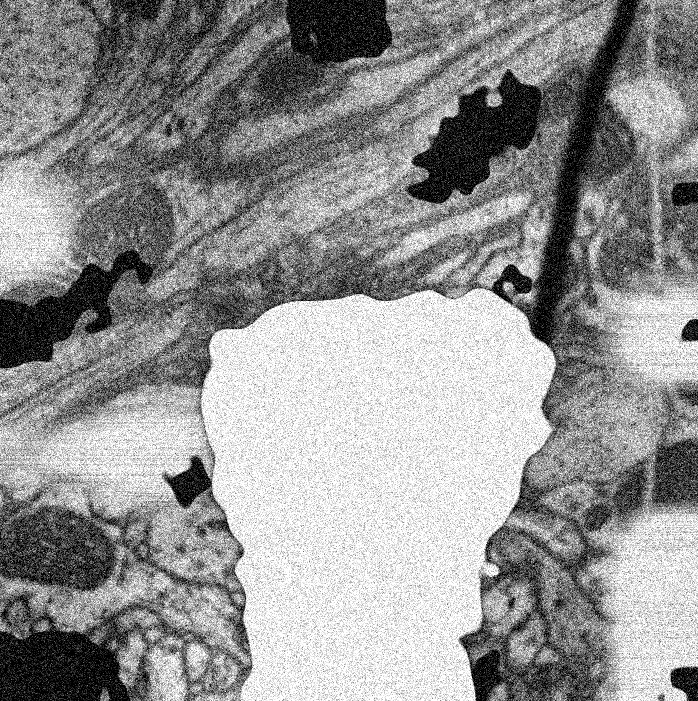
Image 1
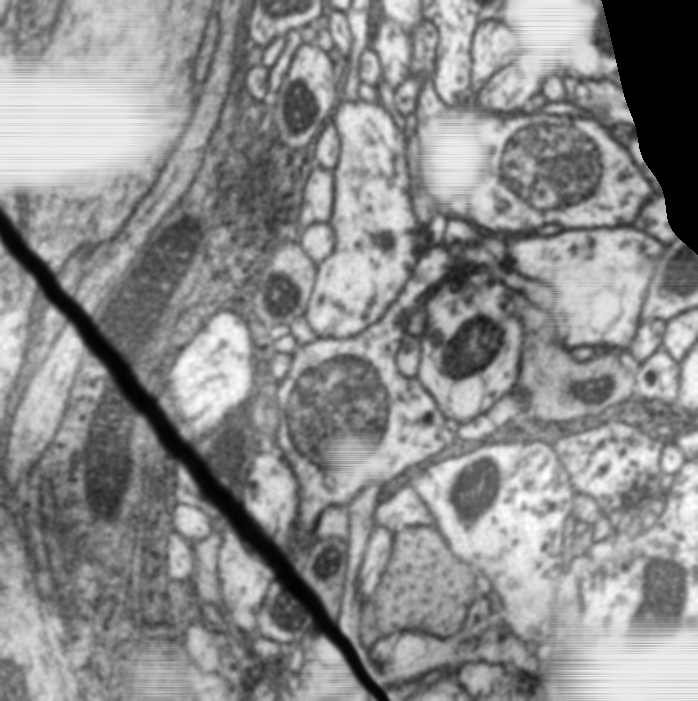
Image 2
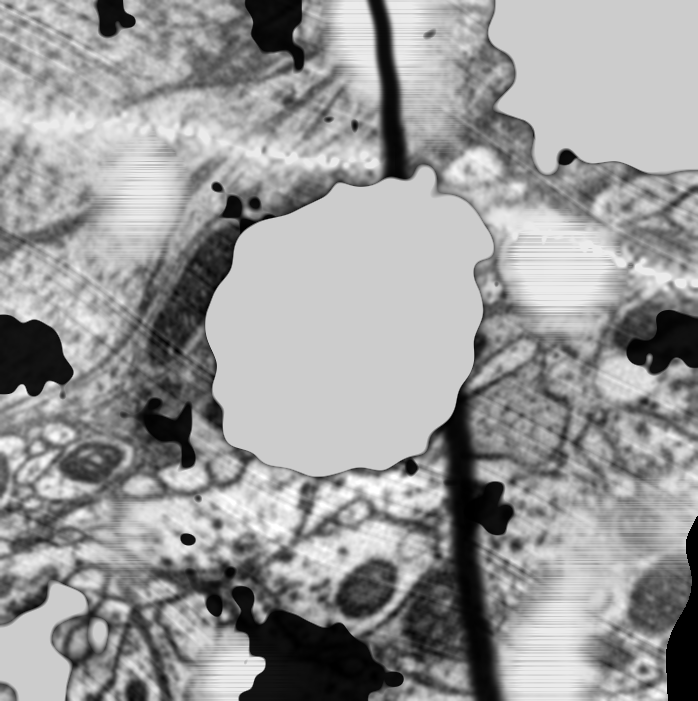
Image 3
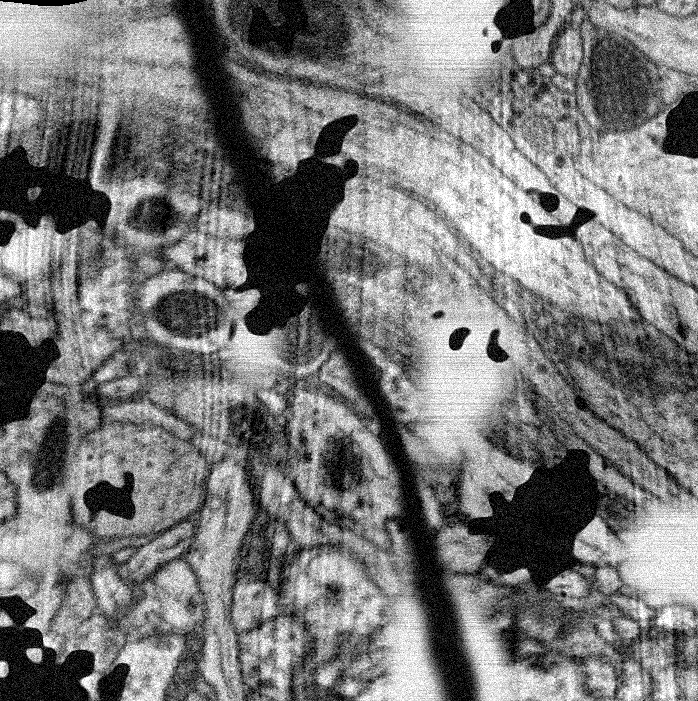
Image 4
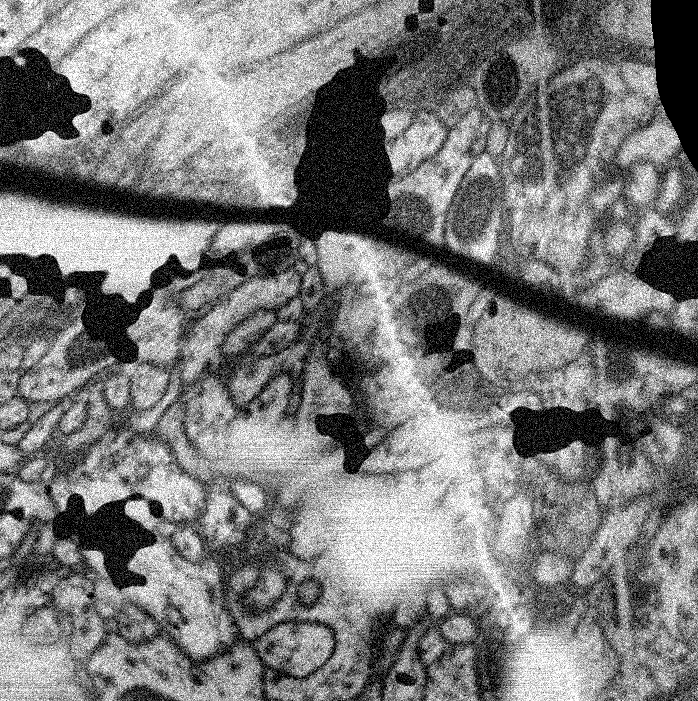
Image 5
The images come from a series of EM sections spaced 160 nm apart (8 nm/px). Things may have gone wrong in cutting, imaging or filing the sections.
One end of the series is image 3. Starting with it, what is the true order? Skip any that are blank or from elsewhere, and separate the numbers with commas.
3, 2, 4, 5, 1

